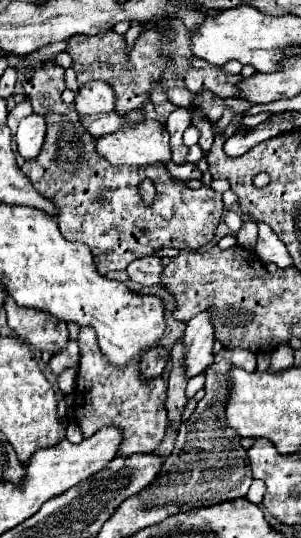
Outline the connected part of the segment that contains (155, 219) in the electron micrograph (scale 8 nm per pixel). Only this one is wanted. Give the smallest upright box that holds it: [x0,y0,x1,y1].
[20,64,224,274]

